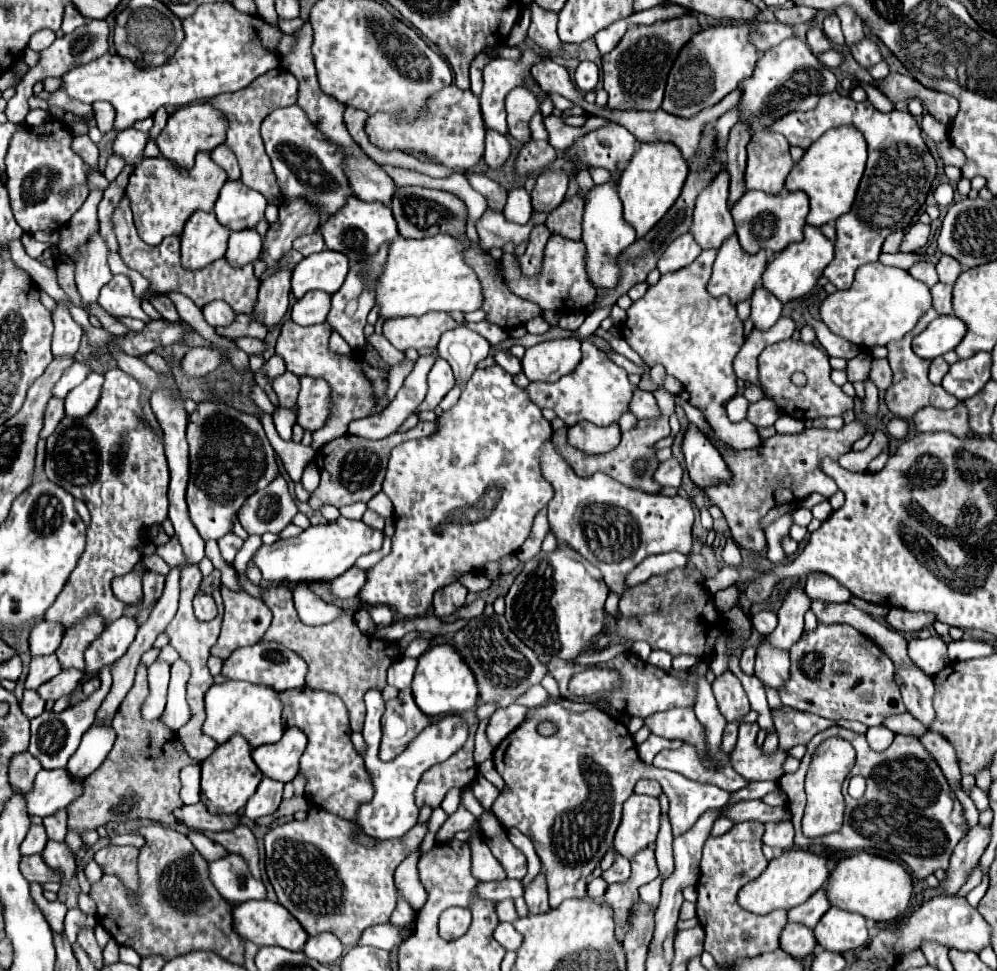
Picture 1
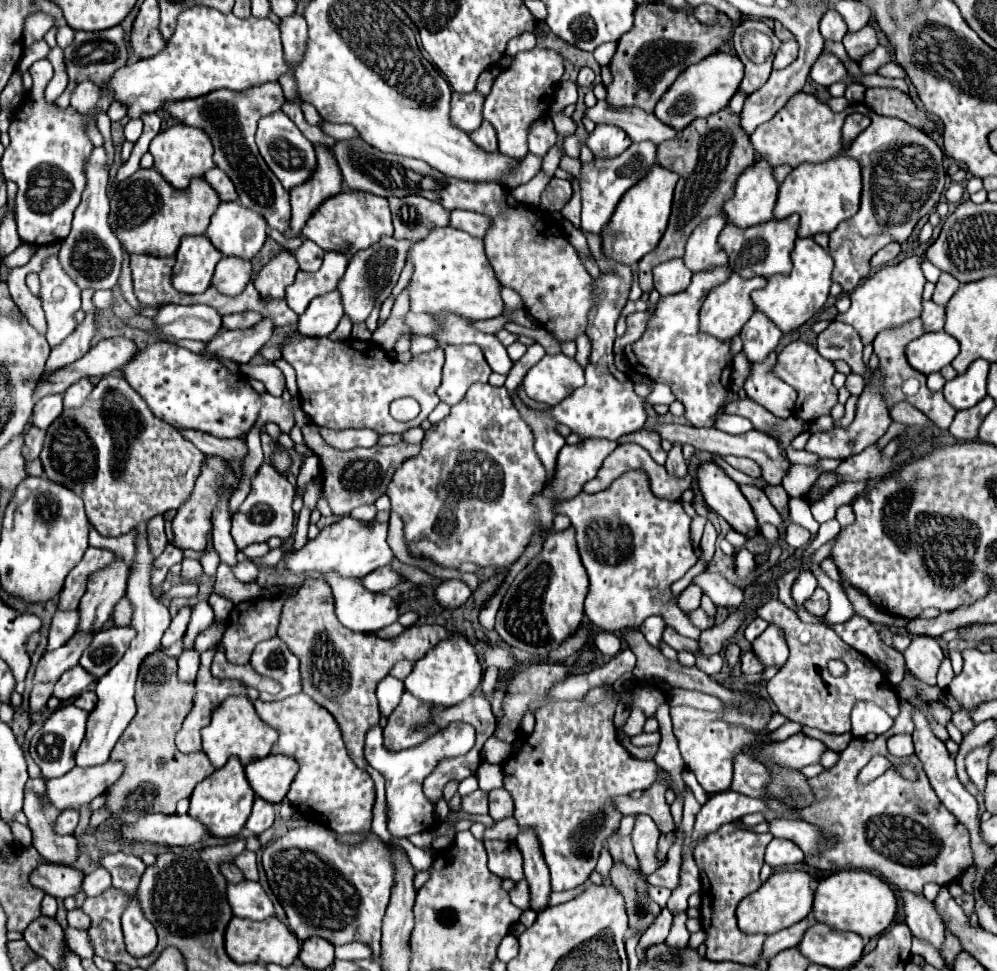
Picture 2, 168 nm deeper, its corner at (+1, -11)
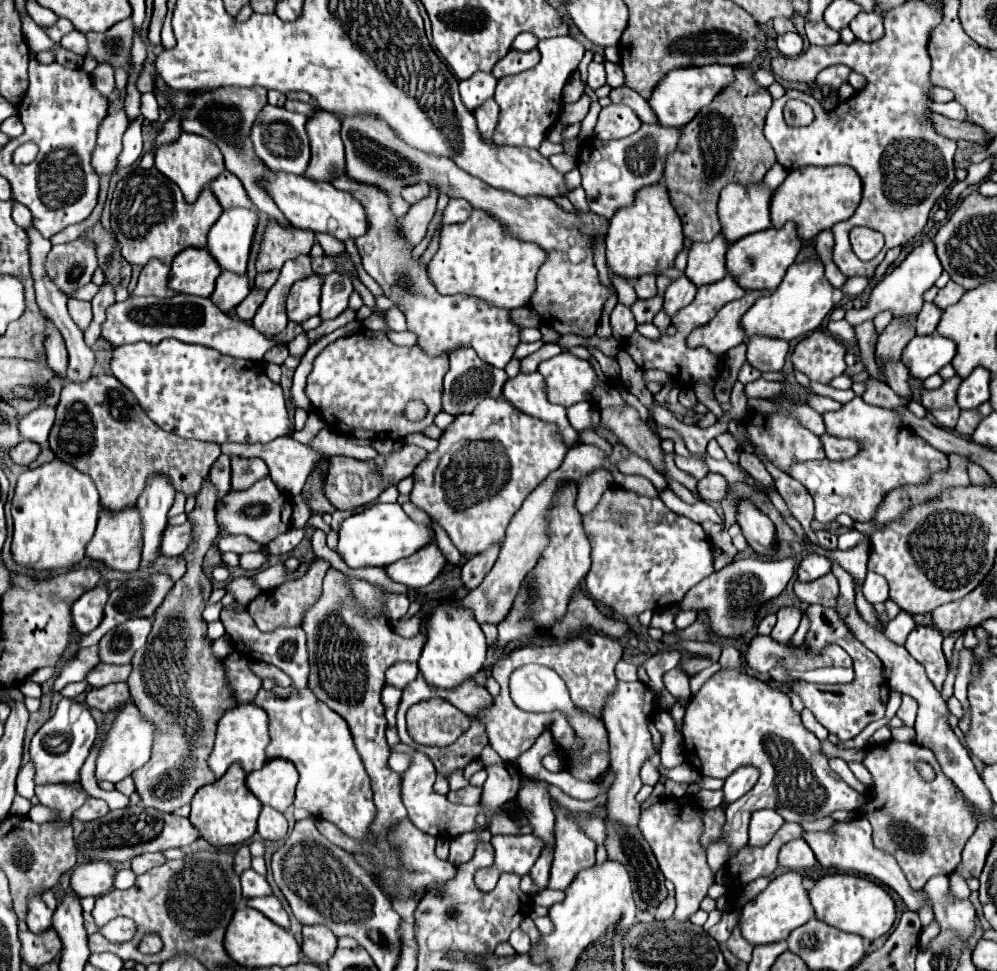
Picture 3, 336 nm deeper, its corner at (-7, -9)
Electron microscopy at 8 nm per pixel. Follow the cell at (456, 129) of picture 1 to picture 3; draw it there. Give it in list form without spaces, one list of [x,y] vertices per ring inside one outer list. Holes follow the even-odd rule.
[[[482,70],[474,72],[466,80],[460,80],[460,96],[468,110],[474,110],[476,106],[480,106],[480,102],[494,96],[494,88],[496,88],[496,78],[490,72]]]

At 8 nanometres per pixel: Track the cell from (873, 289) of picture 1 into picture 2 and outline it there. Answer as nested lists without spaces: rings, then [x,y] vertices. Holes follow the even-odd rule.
[[[910,256],[910,258],[902,260],[900,264],[888,264],[882,270],[878,270],[876,274],[868,276],[850,294],[850,300],[852,300],[850,310],[844,314],[838,314],[836,320],[850,324],[860,334],[862,344],[866,346],[866,344],[872,344],[874,338],[882,330],[894,330],[894,328],[908,324],[914,318],[920,318],[920,314],[922,314],[922,288],[926,282],[926,278],[922,276],[922,270],[920,270],[920,262],[922,262],[922,258]]]

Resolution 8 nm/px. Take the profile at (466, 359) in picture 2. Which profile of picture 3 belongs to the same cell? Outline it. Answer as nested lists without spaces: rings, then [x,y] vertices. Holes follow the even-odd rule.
[[[460,348],[454,350],[450,354],[450,370],[444,376],[444,396],[442,396],[442,408],[444,412],[452,414],[452,416],[460,416],[460,414],[468,414],[476,408],[480,398],[494,398],[498,400],[502,394],[502,386],[508,380],[504,370],[496,370],[494,366],[488,366],[486,362],[480,362],[480,358],[476,358],[474,350],[468,348]]]

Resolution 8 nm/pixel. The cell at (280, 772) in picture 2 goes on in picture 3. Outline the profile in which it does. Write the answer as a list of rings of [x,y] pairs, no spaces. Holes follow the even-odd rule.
[[[280,758],[266,762],[260,770],[246,776],[246,786],[264,804],[278,812],[286,812],[294,802],[294,788],[298,782],[296,768]]]

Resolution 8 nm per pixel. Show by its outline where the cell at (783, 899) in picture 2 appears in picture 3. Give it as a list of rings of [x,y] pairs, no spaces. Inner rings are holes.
[[[786,872],[770,880],[768,888],[762,890],[754,900],[750,900],[740,914],[740,932],[752,944],[774,944],[786,940],[788,934],[806,924],[814,916],[814,910],[808,902],[808,892],[802,886],[802,876],[798,872]]]

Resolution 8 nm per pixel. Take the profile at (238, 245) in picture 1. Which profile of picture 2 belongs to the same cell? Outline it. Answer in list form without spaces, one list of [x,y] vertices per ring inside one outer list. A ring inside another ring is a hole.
[[[224,256],[216,264],[212,286],[228,296],[240,294],[252,278],[252,260],[238,256]]]

